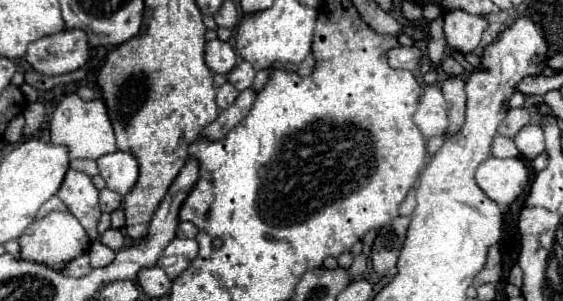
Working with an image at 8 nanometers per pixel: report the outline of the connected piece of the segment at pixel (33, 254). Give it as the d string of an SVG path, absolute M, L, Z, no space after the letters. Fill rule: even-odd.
M51 211L41 221L27 227L27 231L19 237L21 243L21 257L27 257L27 261L43 261L51 265L55 271L61 271L63 265L73 261L75 257L83 255L89 249L89 237L87 231L81 227L77 217L69 211Z

